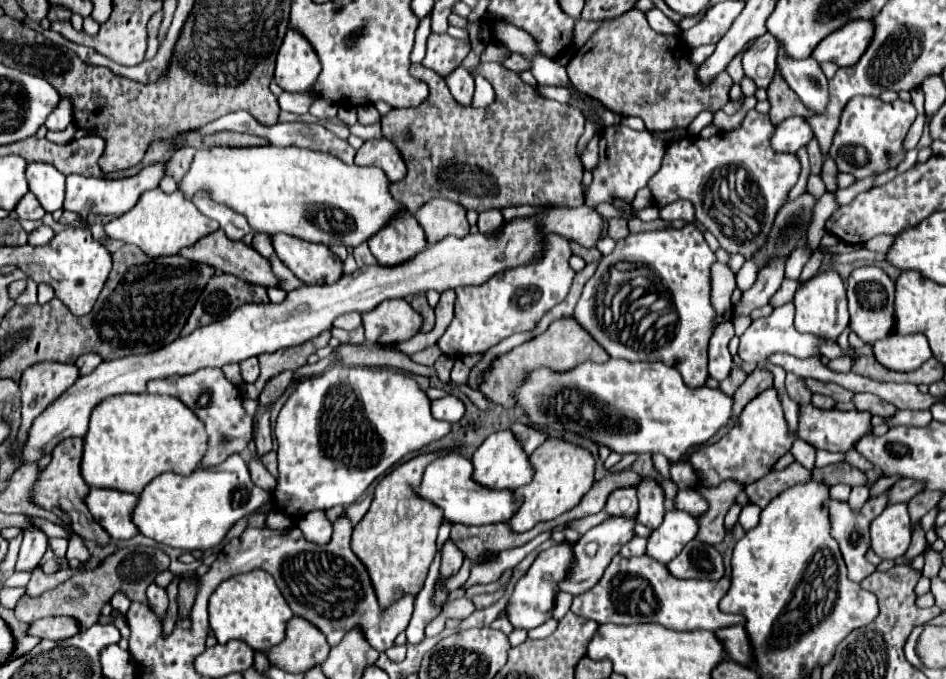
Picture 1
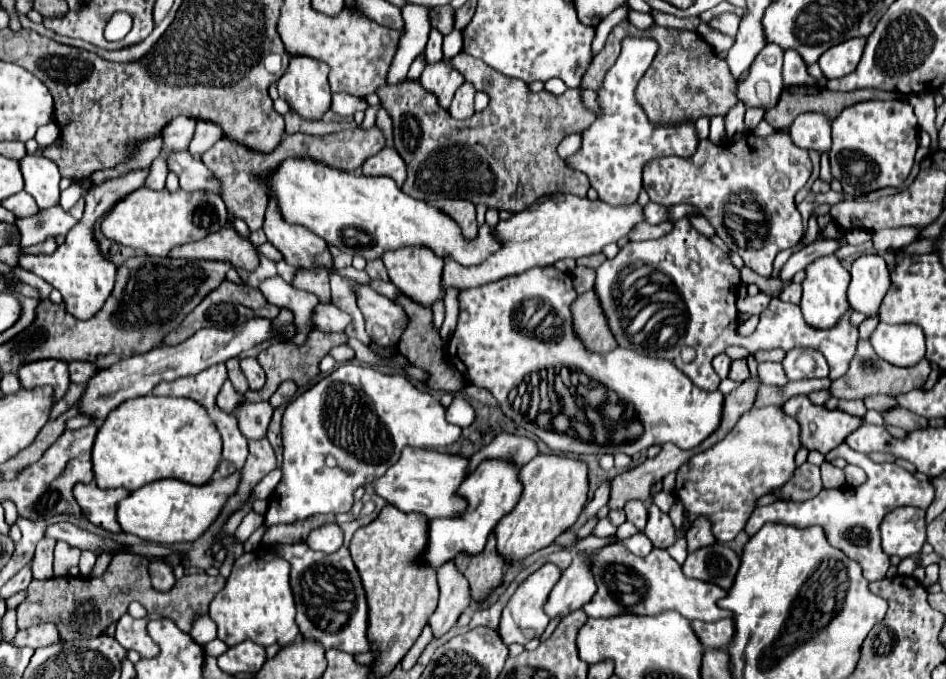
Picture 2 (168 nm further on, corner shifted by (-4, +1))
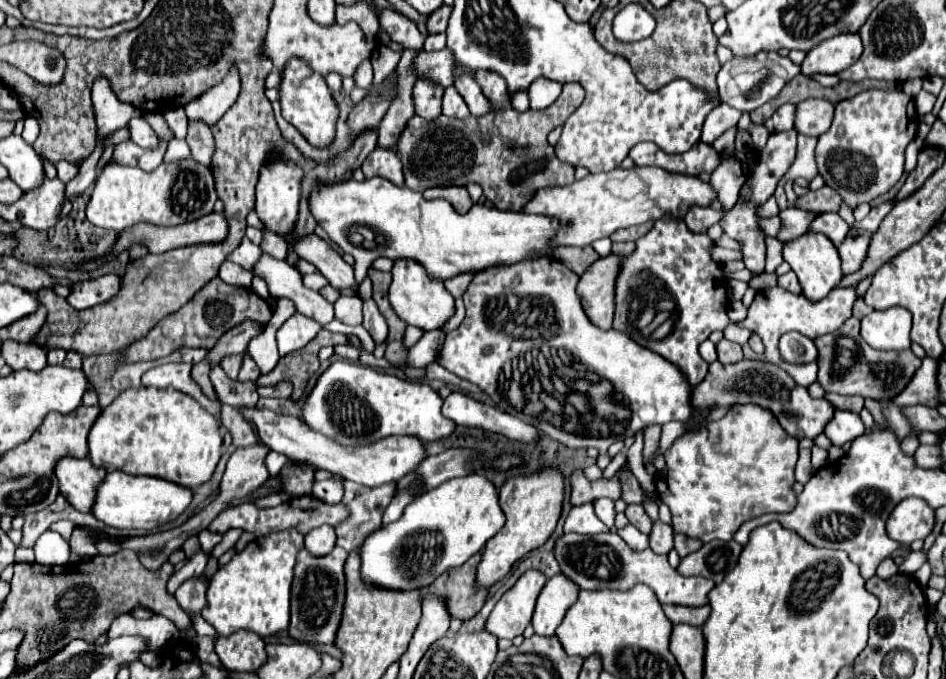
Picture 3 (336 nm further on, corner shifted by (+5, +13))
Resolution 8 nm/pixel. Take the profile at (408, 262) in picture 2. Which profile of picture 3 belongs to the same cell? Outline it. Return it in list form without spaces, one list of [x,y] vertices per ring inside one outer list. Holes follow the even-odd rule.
[[[399,259],[393,265],[391,275],[393,275],[393,283],[389,287],[389,303],[391,303],[393,311],[407,325],[419,327],[419,329],[423,329],[427,333],[427,331],[443,329],[443,325],[455,315],[455,301],[445,291],[443,283],[429,283],[429,277],[425,275],[425,271],[421,271],[421,267],[417,267],[417,263]]]

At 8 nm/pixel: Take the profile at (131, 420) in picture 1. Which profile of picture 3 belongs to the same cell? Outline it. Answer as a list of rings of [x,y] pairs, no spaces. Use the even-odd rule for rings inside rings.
[[[133,389],[119,395],[107,409],[101,411],[95,425],[89,433],[89,459],[95,467],[103,467],[105,471],[125,471],[129,475],[149,475],[159,477],[171,483],[177,483],[187,489],[195,489],[207,483],[221,459],[221,423],[207,413],[195,399],[181,391],[161,391],[161,389]]]

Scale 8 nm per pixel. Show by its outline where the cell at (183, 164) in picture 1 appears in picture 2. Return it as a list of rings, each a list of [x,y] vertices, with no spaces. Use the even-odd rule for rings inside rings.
[[[198,121],[196,125],[196,133],[194,139],[188,147],[190,155],[202,155],[206,149],[210,149],[210,145],[214,141],[218,141],[222,137],[222,129],[218,129],[218,125],[210,123],[210,121]]]

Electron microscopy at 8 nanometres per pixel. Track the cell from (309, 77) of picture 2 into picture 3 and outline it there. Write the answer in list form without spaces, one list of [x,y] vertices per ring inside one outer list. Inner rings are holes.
[[[291,59],[283,71],[279,85],[281,109],[285,121],[289,121],[313,147],[329,147],[335,139],[335,125],[339,119],[339,107],[321,75],[309,71],[309,65],[303,59]]]

